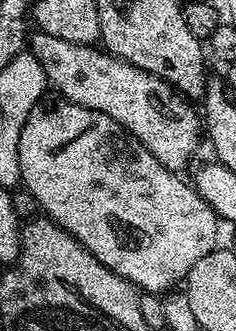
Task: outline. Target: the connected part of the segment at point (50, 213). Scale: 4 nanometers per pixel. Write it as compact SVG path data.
M56 98L53 104L48 103L41 102L34 106L34 110L30 110L26 122L20 127L20 137L18 138L20 184L26 190L30 190L30 194L34 194L37 209L47 219L62 226L62 230L71 234L83 248L90 250L90 254L94 254L94 258L98 258L98 262L102 262L114 274L129 280L141 293L164 294L175 289L177 285L188 279L188 272L194 266L194 262L198 262L198 258L206 258L206 254L210 254L212 249L217 247L216 224L218 225L218 217L216 211L197 194L195 187L189 181L187 184L183 180L183 175L162 166L162 162L158 162L158 158L154 158L154 154L150 154L150 150L137 144L119 124L115 124L106 114L72 104L63 98Z

